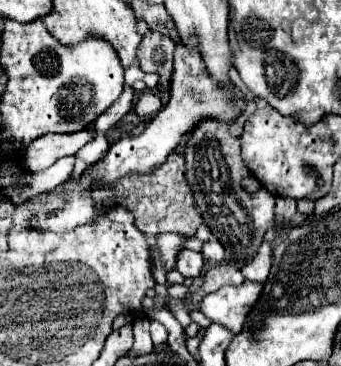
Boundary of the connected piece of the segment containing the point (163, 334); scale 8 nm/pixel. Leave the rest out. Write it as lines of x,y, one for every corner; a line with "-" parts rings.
151,321
151,339
153,339
155,345
167,341
167,331
165,331
165,327
163,327
161,323
157,323
157,321

